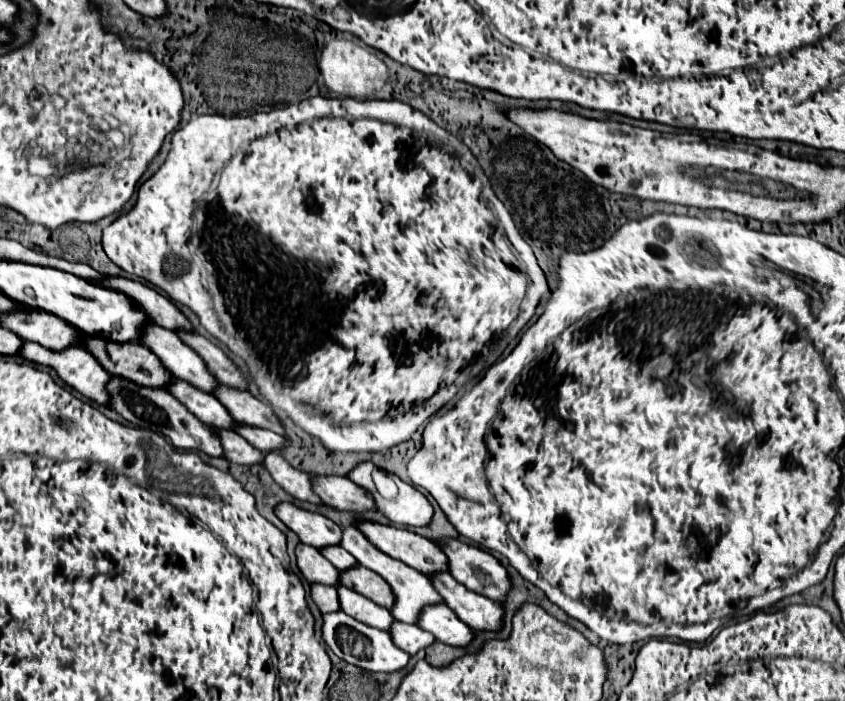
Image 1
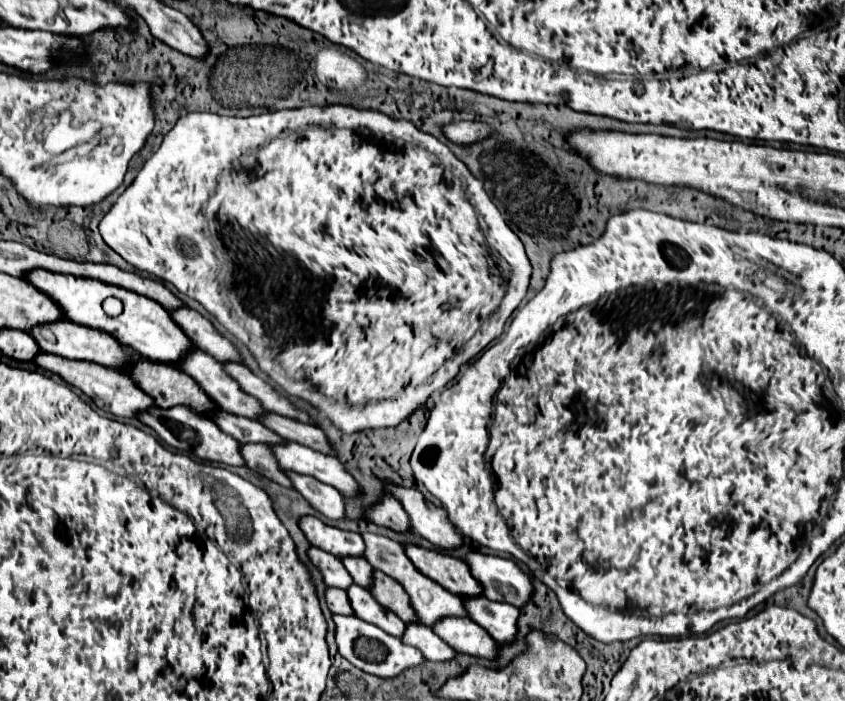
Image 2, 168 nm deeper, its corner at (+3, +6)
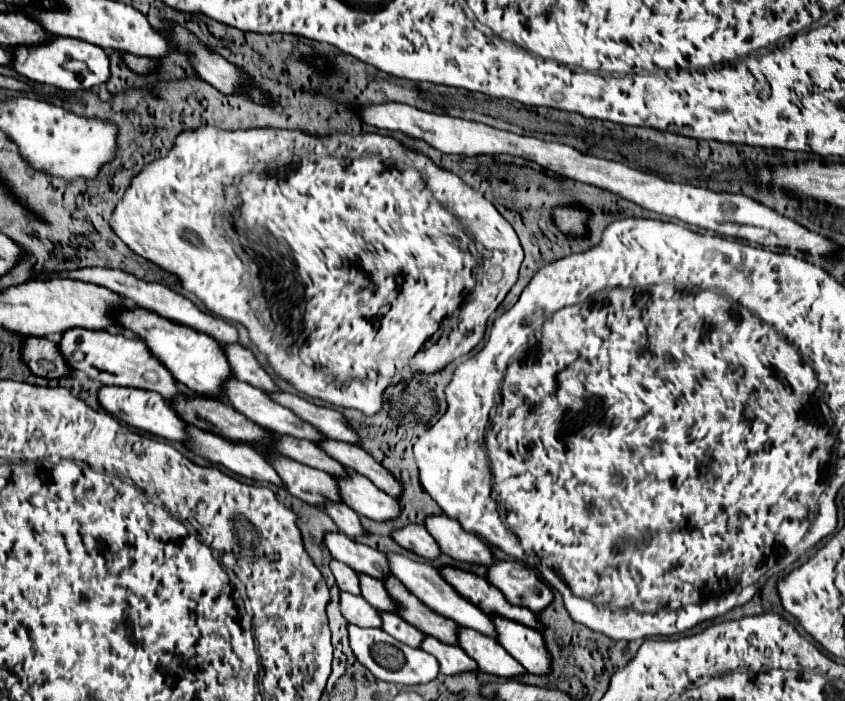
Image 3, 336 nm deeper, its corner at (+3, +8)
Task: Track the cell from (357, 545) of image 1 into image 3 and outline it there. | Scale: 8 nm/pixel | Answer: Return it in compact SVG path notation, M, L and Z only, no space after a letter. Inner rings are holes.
M387 554L387 558L389 558L391 574L395 578L399 578L411 590L411 594L415 594L431 610L435 610L441 616L447 616L447 618L455 620L463 628L473 628L473 630L477 630L477 632L481 632L481 634L485 634L489 638L497 638L493 620L485 612L481 612L479 608L475 608L475 604L471 604L469 600L465 600L459 592L455 592L455 588L451 588L451 584L445 582L445 578L439 574L437 568L433 568L427 562L417 562L417 560L411 560L407 556L399 556L399 554Z

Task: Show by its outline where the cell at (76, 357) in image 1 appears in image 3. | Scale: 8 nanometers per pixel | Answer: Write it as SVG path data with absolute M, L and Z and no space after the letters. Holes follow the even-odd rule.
M101 386L99 402L109 414L117 416L119 420L123 420L125 424L129 424L137 430L143 430L143 432L149 432L149 434L155 434L155 436L161 436L161 438L167 438L167 440L175 440L175 442L189 440L187 422L183 422L179 416L175 416L177 412L171 408L171 404L167 400L163 400L163 396L157 396L155 392L143 392L139 388L135 390L135 388Z

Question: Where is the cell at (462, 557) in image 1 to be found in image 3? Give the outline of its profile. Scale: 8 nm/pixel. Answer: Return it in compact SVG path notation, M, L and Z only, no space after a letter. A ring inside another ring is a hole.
M497 562L489 568L489 582L503 592L507 602L527 606L535 614L553 602L551 588L521 562Z

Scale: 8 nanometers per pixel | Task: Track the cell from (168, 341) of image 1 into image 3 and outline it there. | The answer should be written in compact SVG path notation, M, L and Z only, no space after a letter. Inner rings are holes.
M231 378L225 384L225 398L237 412L243 412L249 420L255 420L255 424L263 424L263 428L271 428L275 434L287 434L315 444L325 440L325 436L315 426L307 424L285 406L271 400L271 396L263 390L251 384L247 386L237 378Z

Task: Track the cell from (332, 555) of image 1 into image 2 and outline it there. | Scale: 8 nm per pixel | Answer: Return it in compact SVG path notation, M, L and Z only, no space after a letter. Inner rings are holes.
M359 556L359 558L341 558L341 562L343 562L343 566L347 568L347 572L351 574L351 578L359 584L359 586L363 586L363 588L369 588L371 586L371 578L373 578L373 568L371 568L371 564L363 558L363 556Z

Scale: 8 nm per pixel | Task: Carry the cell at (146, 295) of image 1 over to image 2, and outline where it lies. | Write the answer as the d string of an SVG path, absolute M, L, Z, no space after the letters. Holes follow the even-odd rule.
M181 306L177 310L171 310L169 314L171 314L173 322L185 332L185 336L191 342L195 342L197 348L211 354L215 360L219 360L219 362L225 362L225 360L241 362L235 346L227 338L223 338L213 328L213 324L207 318L203 318L199 312L195 312L189 306Z

